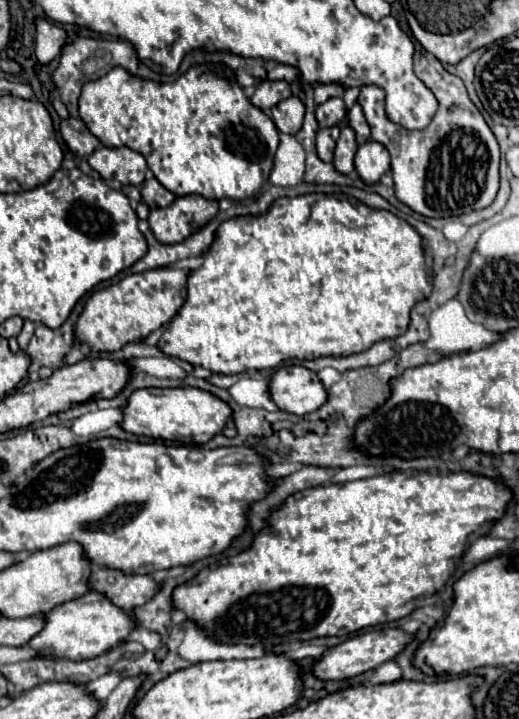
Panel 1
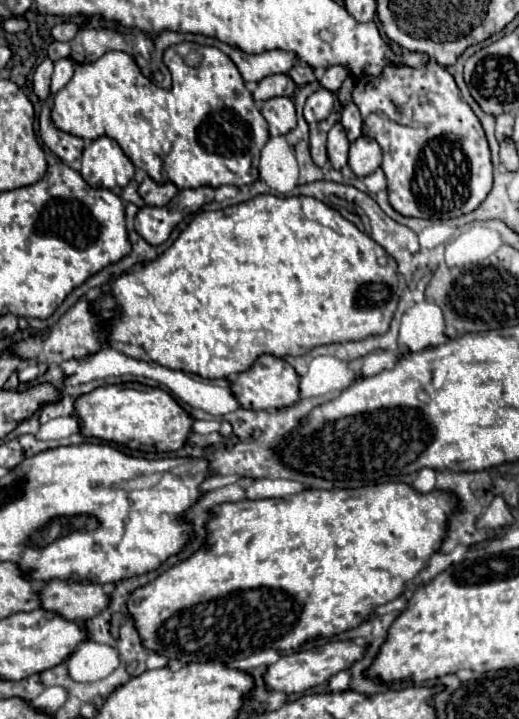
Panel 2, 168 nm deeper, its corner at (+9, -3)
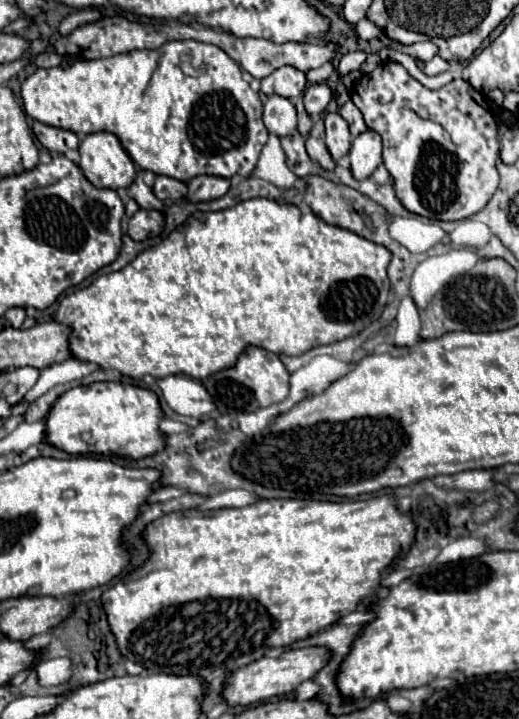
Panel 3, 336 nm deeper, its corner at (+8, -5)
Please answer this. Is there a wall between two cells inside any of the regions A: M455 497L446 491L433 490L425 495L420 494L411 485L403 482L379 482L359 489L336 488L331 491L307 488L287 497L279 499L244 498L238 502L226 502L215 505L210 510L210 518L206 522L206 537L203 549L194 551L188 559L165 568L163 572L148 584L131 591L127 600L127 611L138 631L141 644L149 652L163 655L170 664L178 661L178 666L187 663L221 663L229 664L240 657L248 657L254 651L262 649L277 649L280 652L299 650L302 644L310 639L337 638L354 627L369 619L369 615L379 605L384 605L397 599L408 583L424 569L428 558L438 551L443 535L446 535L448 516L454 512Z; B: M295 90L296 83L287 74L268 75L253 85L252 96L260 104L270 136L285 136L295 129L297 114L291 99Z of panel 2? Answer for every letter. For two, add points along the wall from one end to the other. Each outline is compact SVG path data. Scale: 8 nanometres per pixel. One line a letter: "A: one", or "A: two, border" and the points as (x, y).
A: one
B: two, border (291, 97), (273, 96), (259, 103)

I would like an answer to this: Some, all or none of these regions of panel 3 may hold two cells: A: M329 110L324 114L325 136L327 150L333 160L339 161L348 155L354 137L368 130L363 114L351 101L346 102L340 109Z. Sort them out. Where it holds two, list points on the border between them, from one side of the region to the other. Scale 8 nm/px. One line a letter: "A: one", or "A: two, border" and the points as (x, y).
A: two, border (337, 110), (338, 114), (348, 124), (350, 134), (353, 137)

